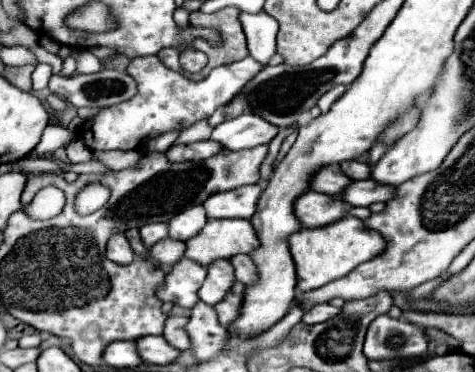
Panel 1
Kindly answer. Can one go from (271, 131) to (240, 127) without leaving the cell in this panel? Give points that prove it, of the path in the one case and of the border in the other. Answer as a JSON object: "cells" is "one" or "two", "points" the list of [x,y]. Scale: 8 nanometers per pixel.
{"cells":"one","points":[[252,119]]}

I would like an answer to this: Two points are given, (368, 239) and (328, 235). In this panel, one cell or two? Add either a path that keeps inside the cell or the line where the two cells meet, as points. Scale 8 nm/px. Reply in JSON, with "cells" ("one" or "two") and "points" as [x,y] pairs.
{"cells":"one","points":[[345,239]]}

